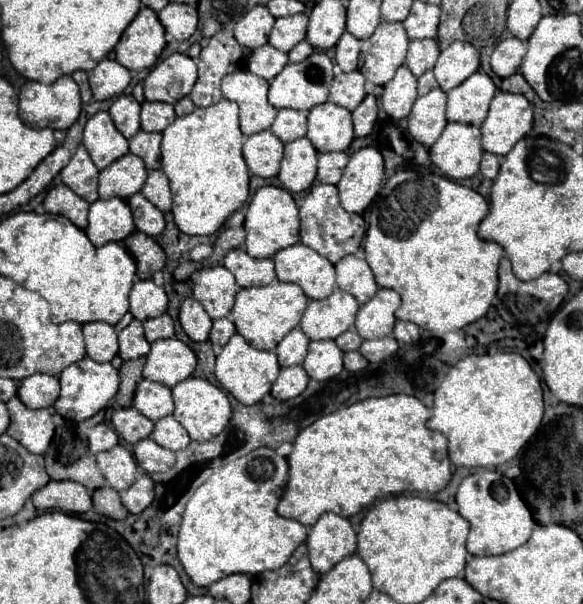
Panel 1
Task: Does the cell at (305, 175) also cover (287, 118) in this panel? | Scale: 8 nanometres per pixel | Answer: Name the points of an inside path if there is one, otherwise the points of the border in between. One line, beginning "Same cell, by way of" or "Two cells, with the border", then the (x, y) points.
Two cells, with the border (284, 144), (296, 140), (298, 139), (298, 137), (307, 136)

